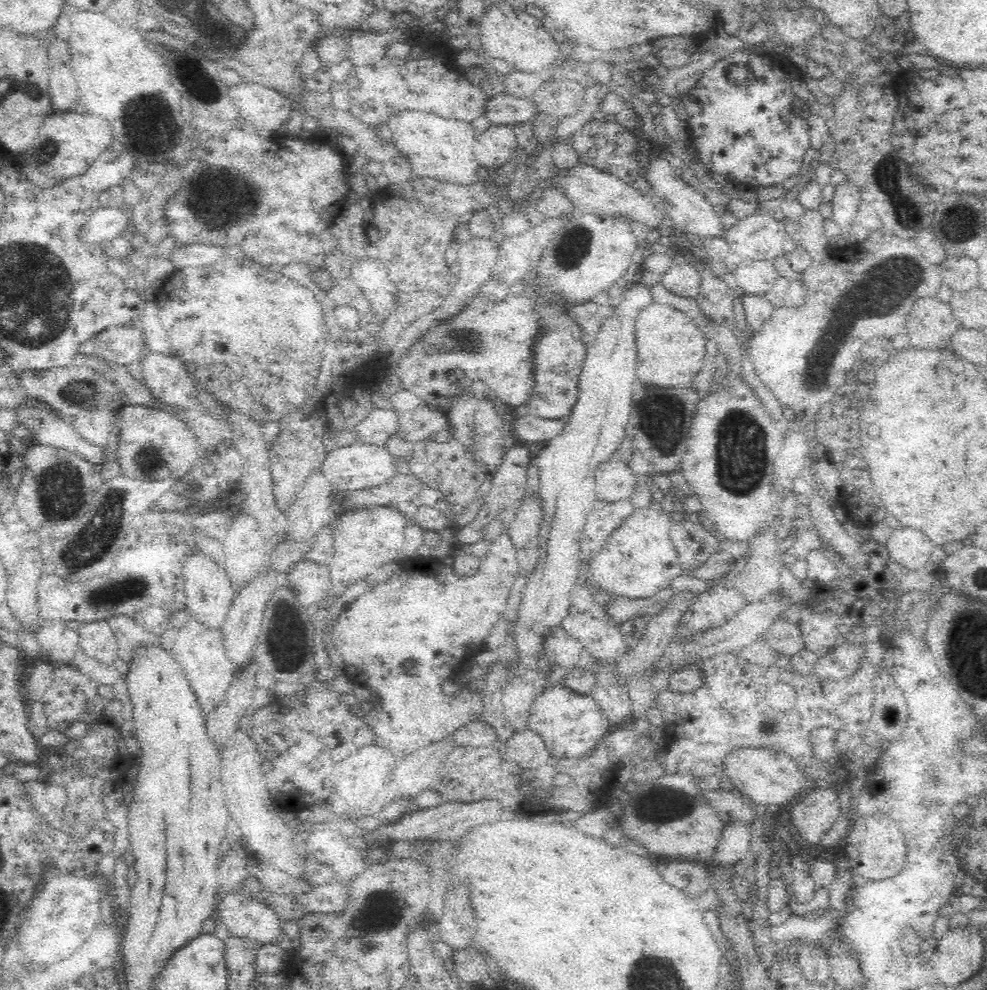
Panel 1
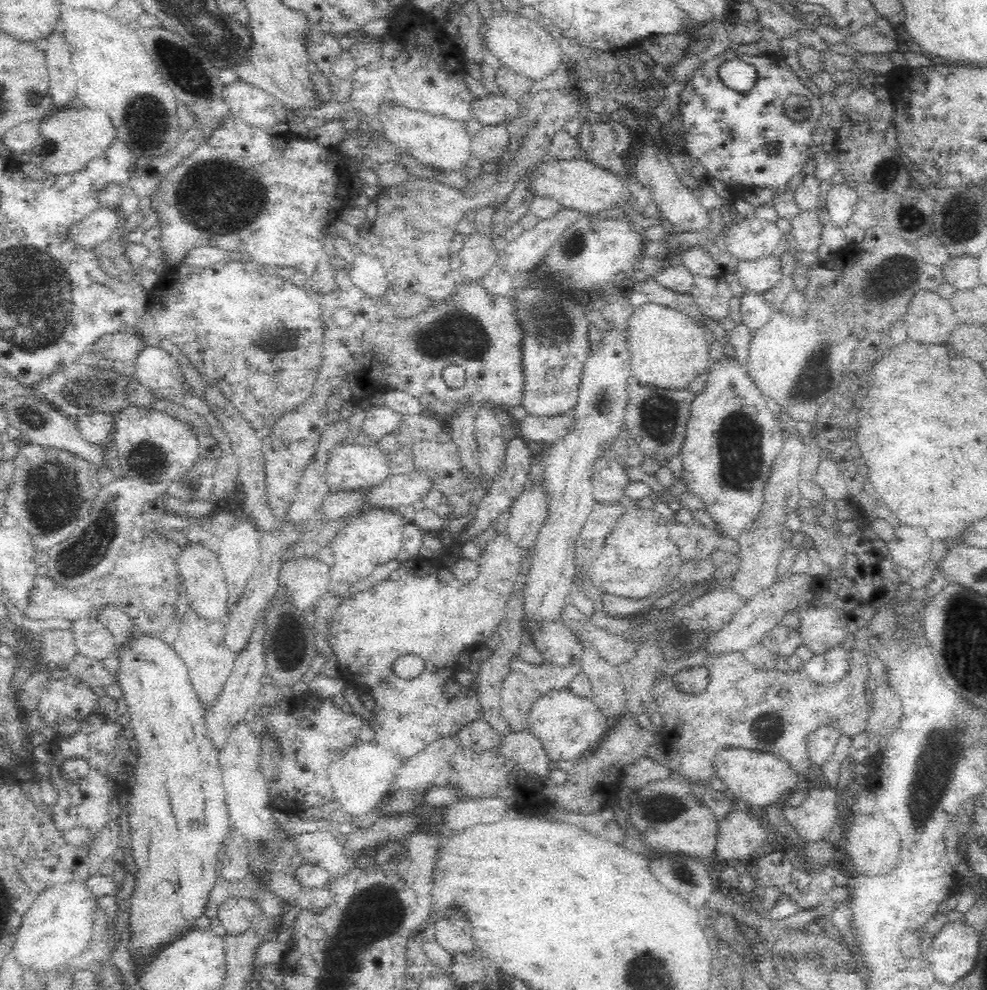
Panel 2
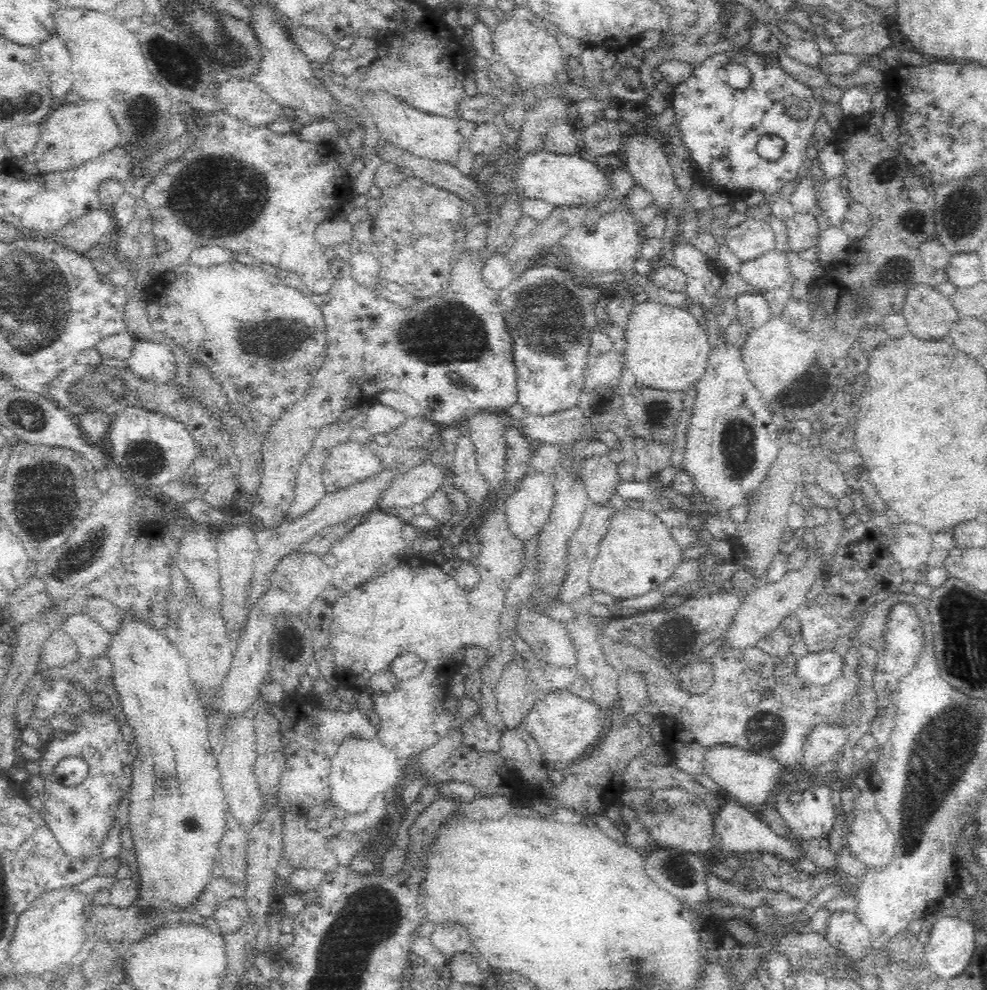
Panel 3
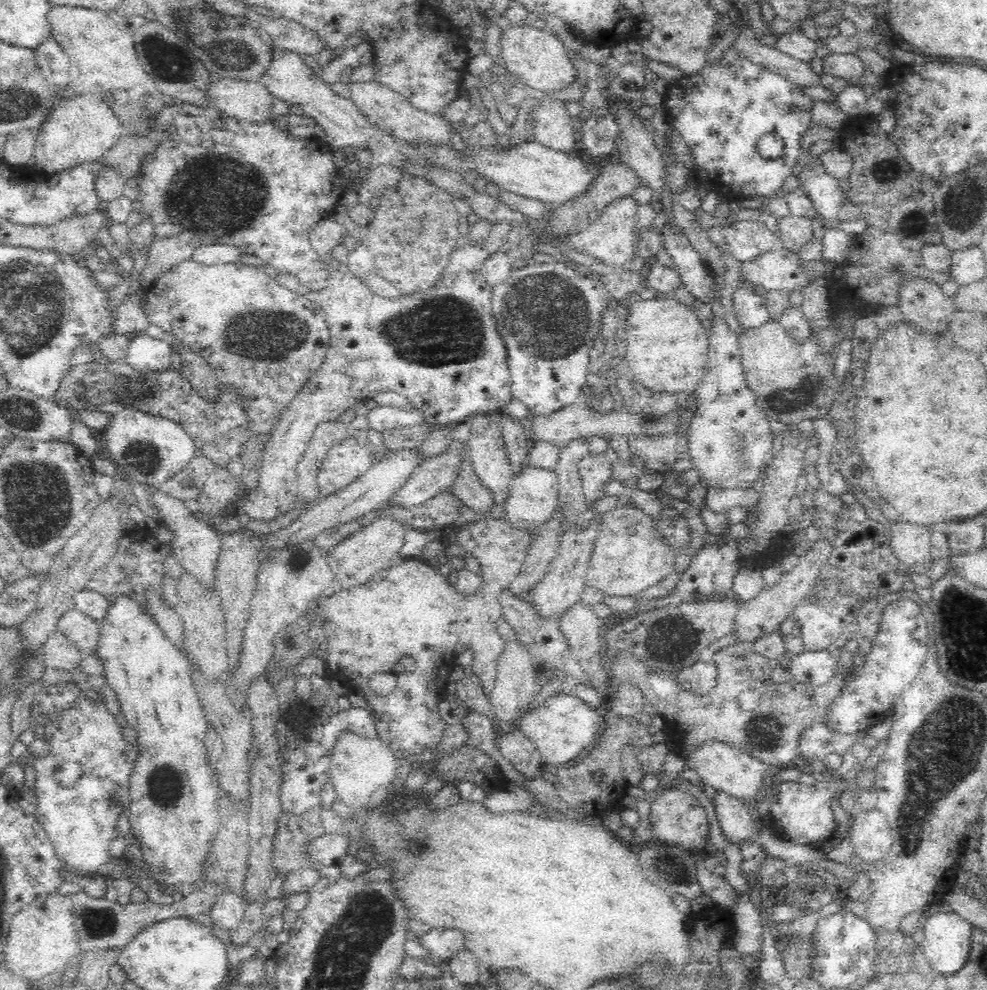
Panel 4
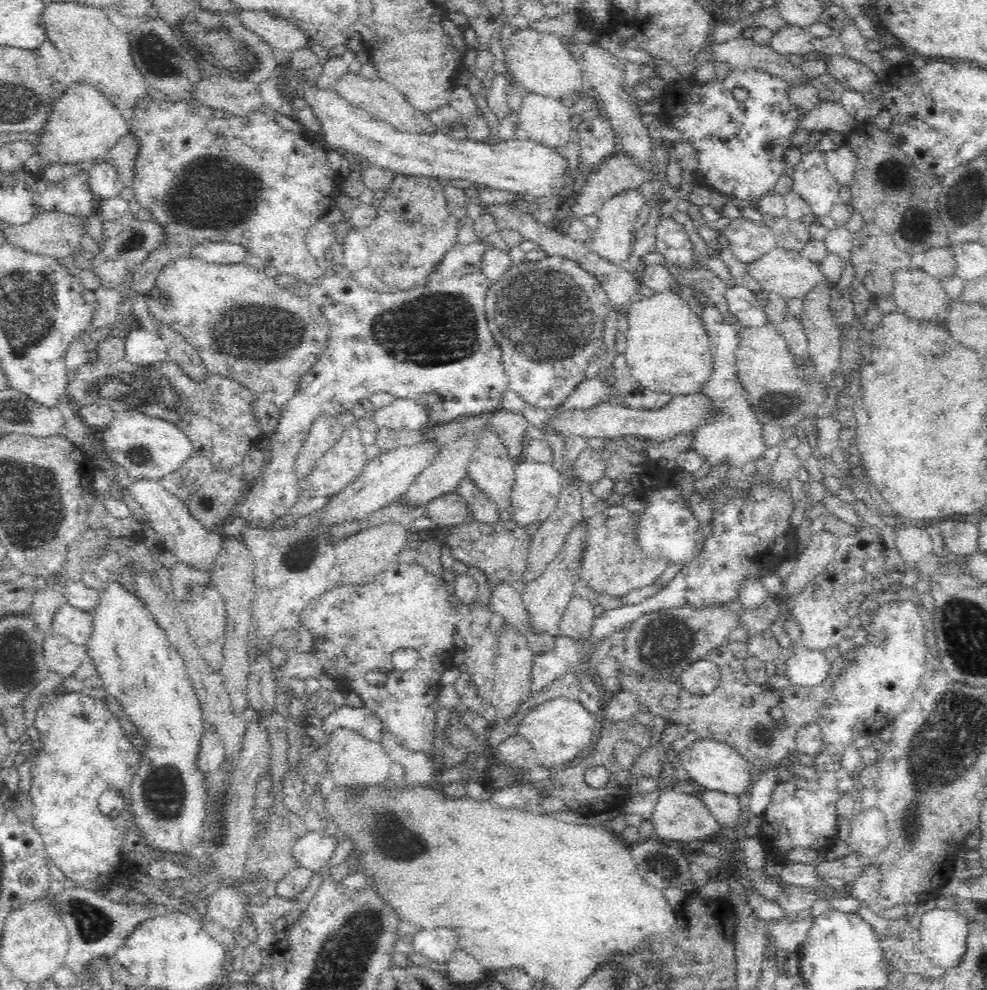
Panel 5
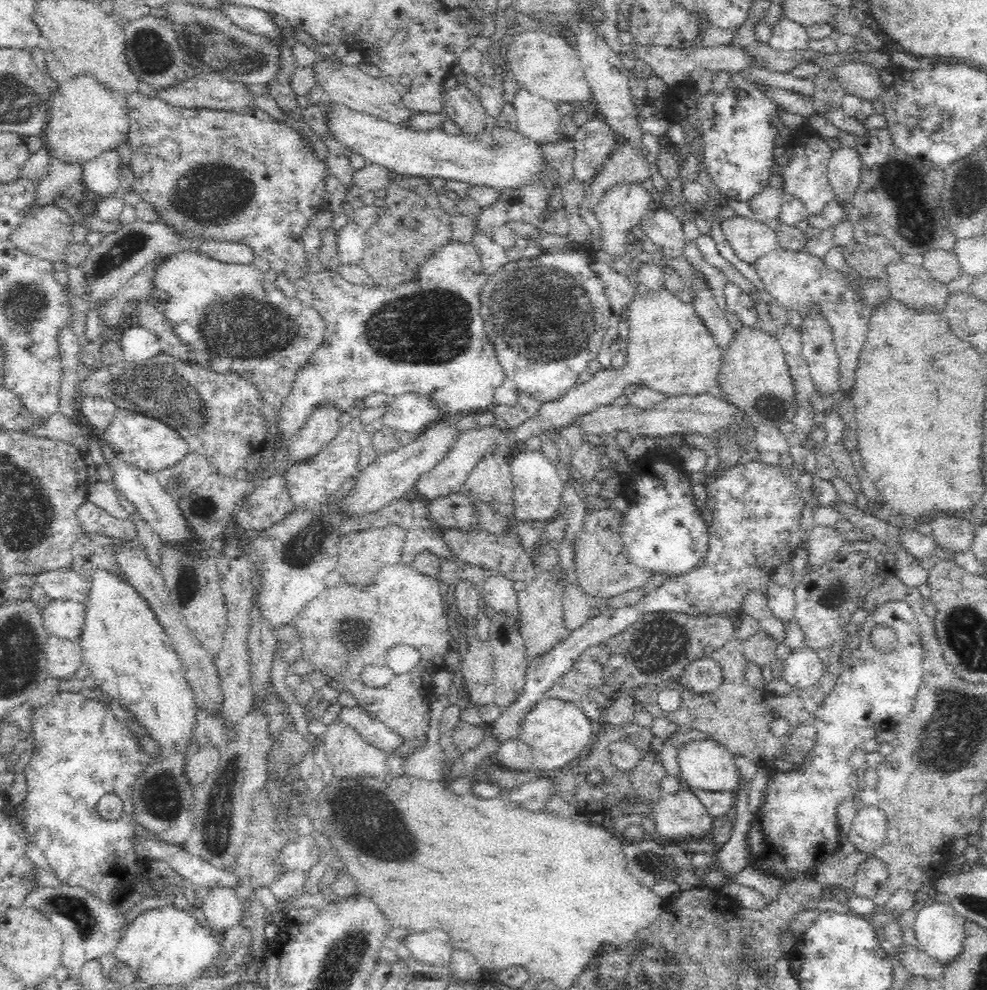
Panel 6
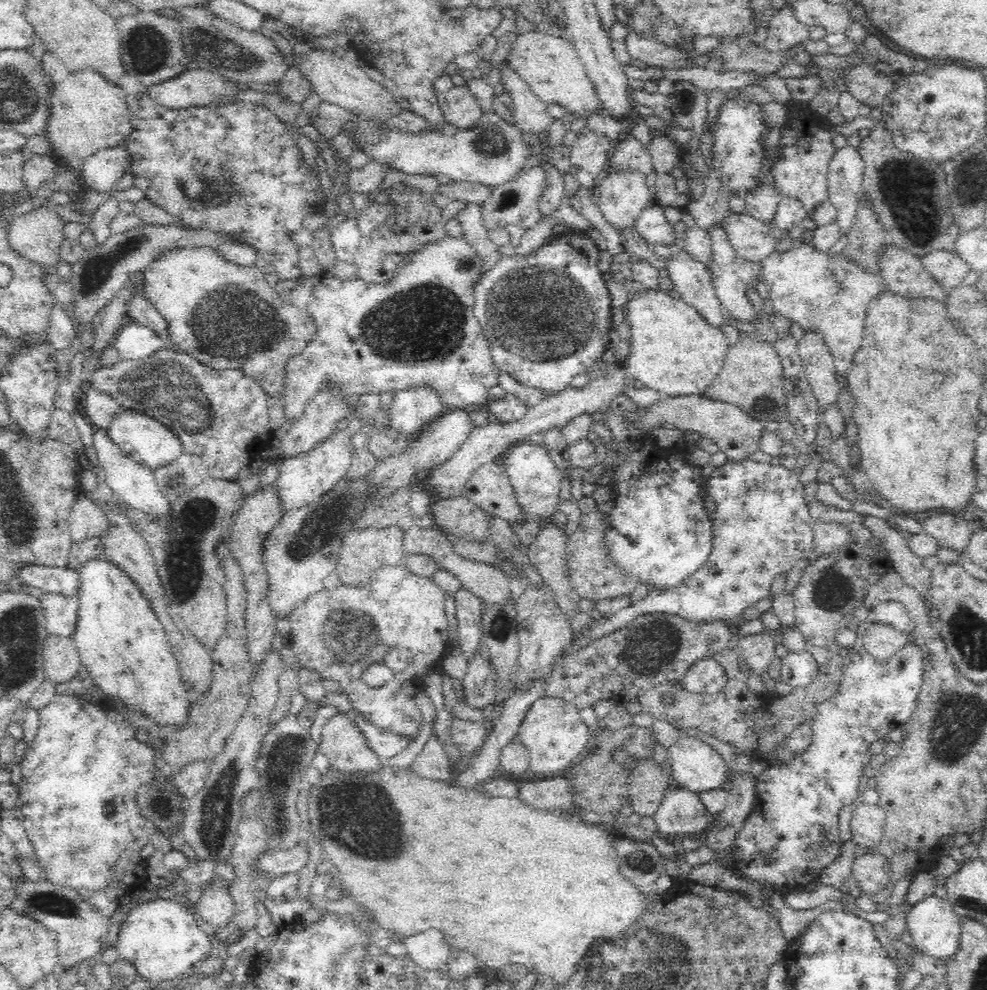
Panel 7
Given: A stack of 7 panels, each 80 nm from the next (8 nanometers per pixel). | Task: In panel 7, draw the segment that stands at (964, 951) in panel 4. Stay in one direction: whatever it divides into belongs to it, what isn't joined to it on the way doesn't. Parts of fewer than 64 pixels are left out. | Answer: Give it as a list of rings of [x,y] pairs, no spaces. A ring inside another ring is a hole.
[[[931,895],[908,907],[907,929],[913,938],[912,945],[922,954],[947,959],[958,952],[962,934],[961,916],[955,913],[950,901]]]

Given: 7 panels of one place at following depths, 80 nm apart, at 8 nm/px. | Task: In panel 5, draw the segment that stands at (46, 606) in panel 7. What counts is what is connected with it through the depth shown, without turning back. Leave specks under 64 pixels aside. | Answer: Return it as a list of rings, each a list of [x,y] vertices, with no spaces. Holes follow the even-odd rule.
[[[71,605],[57,611],[53,621],[53,633],[68,637],[78,647],[86,649],[88,640],[93,637],[94,618]]]

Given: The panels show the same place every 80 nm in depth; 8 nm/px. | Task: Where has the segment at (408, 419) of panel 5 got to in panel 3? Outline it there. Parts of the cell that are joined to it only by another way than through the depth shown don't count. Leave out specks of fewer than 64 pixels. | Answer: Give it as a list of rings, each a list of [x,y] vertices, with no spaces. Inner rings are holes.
[[[379,402],[370,407],[365,415],[366,420],[364,420],[361,433],[364,438],[374,437],[376,434],[388,435],[389,431],[402,426],[407,417],[407,414]]]

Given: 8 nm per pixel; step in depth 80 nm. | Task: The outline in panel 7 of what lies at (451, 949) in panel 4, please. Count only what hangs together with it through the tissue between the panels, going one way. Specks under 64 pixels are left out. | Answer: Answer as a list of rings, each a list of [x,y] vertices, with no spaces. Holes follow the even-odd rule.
[[[426,930],[402,938],[407,954],[423,969],[441,969],[447,966],[451,946],[440,930]]]

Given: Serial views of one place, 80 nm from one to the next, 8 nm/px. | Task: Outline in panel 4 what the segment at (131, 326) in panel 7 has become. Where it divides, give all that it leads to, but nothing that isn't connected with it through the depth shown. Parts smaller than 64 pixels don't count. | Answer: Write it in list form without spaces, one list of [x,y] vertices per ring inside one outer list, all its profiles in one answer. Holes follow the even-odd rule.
[[[148,334],[132,338],[124,362],[143,375],[166,372],[176,364],[172,345]]]

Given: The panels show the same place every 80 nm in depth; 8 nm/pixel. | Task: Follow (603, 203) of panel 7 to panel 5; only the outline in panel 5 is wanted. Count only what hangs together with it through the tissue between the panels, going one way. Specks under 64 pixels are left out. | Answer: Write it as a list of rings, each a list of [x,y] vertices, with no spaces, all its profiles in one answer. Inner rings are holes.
[[[638,189],[628,190],[608,202],[604,202],[597,214],[599,223],[596,225],[596,229],[591,230],[588,238],[582,240],[584,247],[587,247],[594,255],[604,257],[613,265],[623,264],[628,260],[627,257],[633,254],[636,233],[634,224],[636,224],[640,209],[645,203],[646,200]]]

